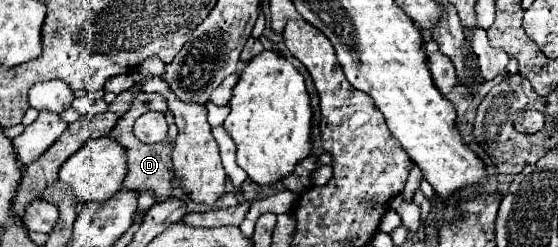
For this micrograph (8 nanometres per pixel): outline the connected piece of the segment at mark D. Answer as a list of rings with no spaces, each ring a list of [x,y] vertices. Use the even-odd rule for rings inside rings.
[[[139,93],[135,99],[133,99],[133,107],[117,121],[115,129],[109,133],[109,139],[117,141],[119,145],[123,145],[123,149],[127,151],[127,177],[123,181],[123,187],[129,189],[129,191],[153,191],[155,197],[157,197],[157,203],[159,201],[165,201],[171,197],[173,193],[173,185],[177,181],[175,177],[175,171],[173,171],[173,161],[171,161],[171,151],[173,151],[173,143],[175,143],[175,137],[177,137],[177,125],[173,123],[173,117],[167,113],[167,107],[165,107],[165,99],[157,93]],[[147,111],[163,111],[167,115],[167,123],[169,123],[169,135],[165,141],[161,143],[153,143],[153,145],[145,145],[141,143],[135,135],[133,135],[133,123],[139,115],[147,113]]]

